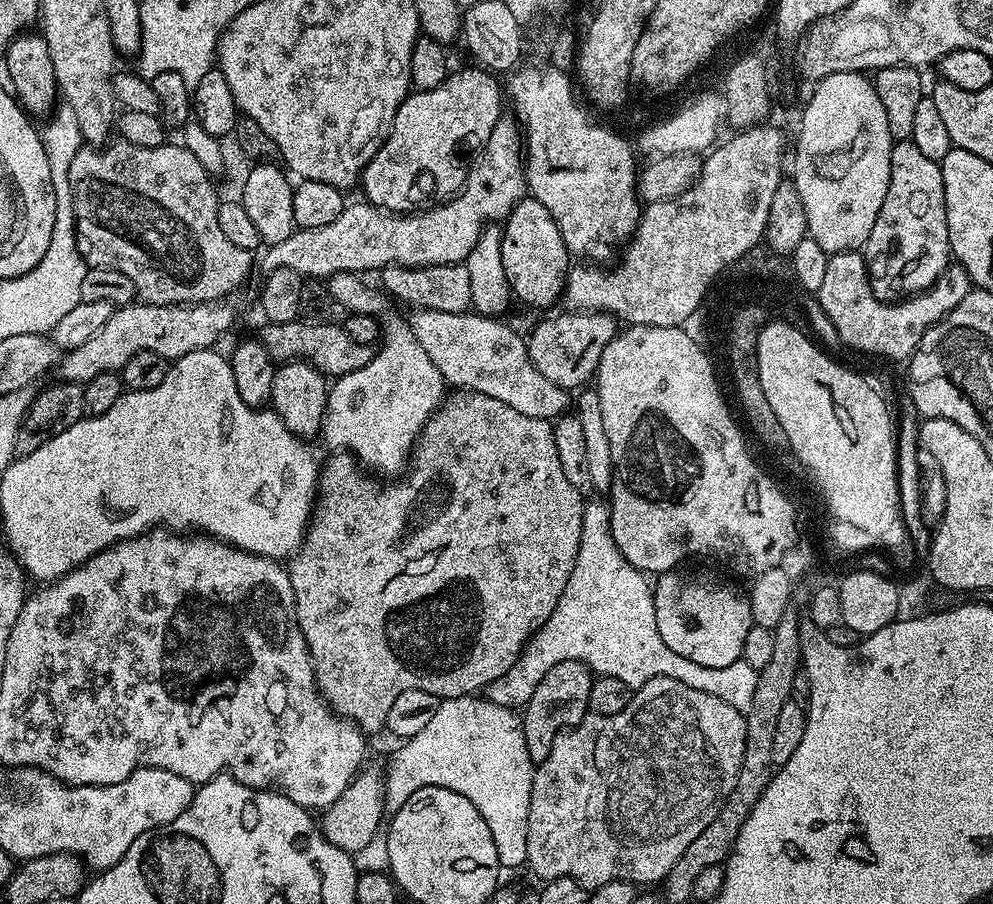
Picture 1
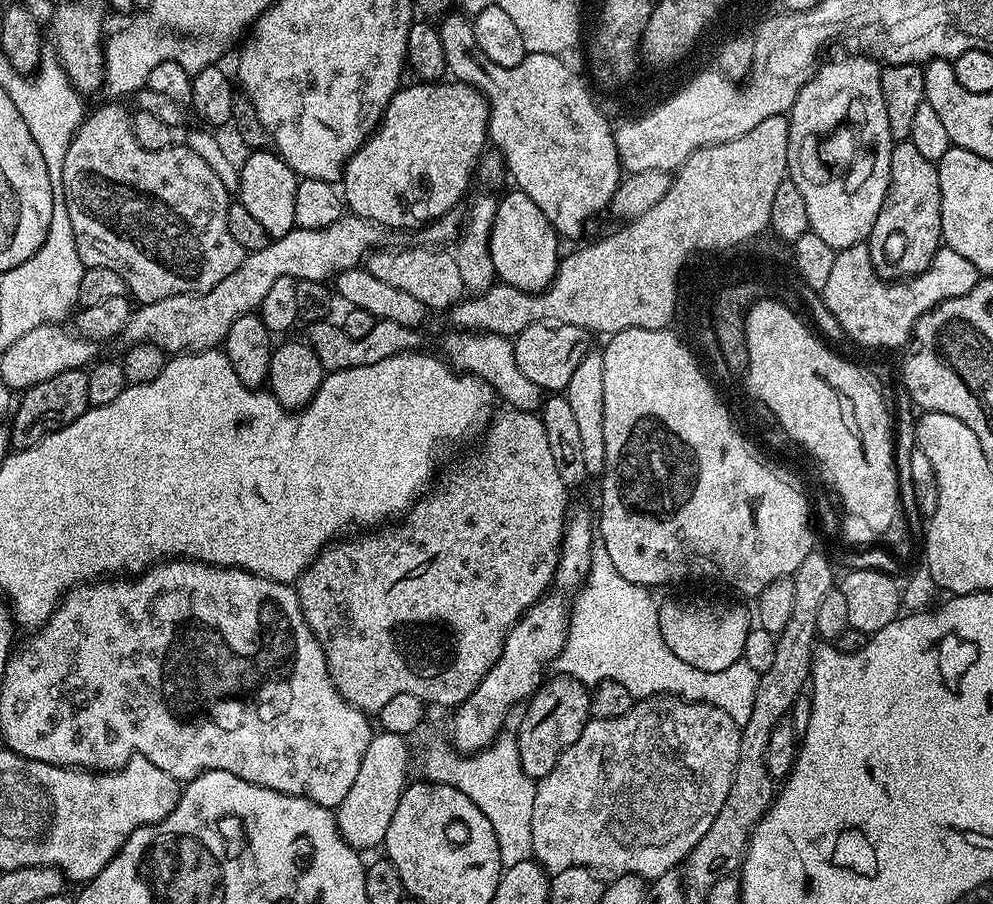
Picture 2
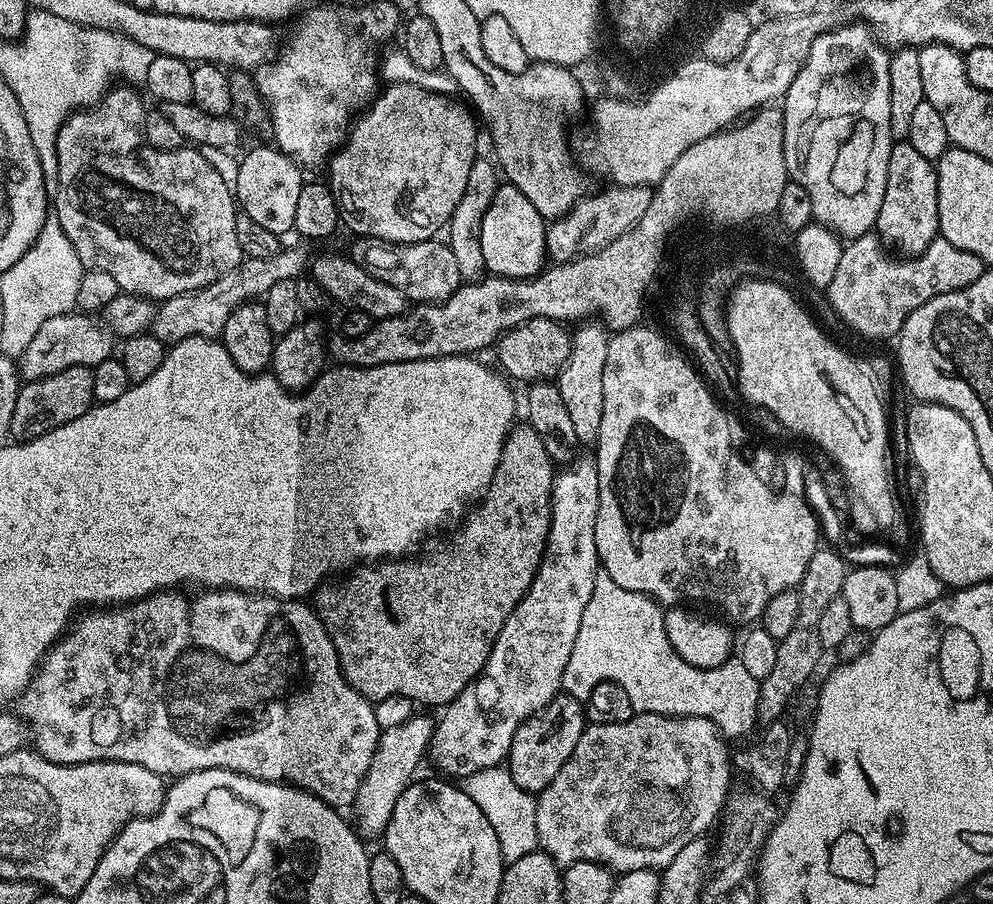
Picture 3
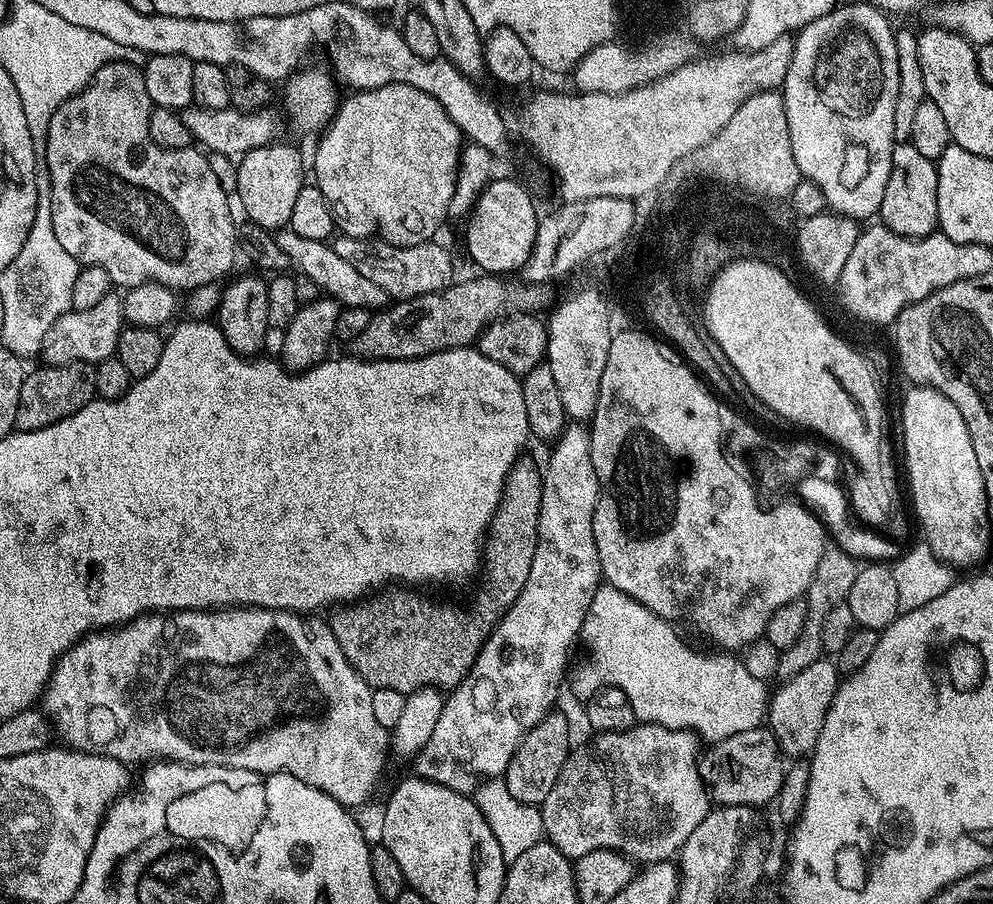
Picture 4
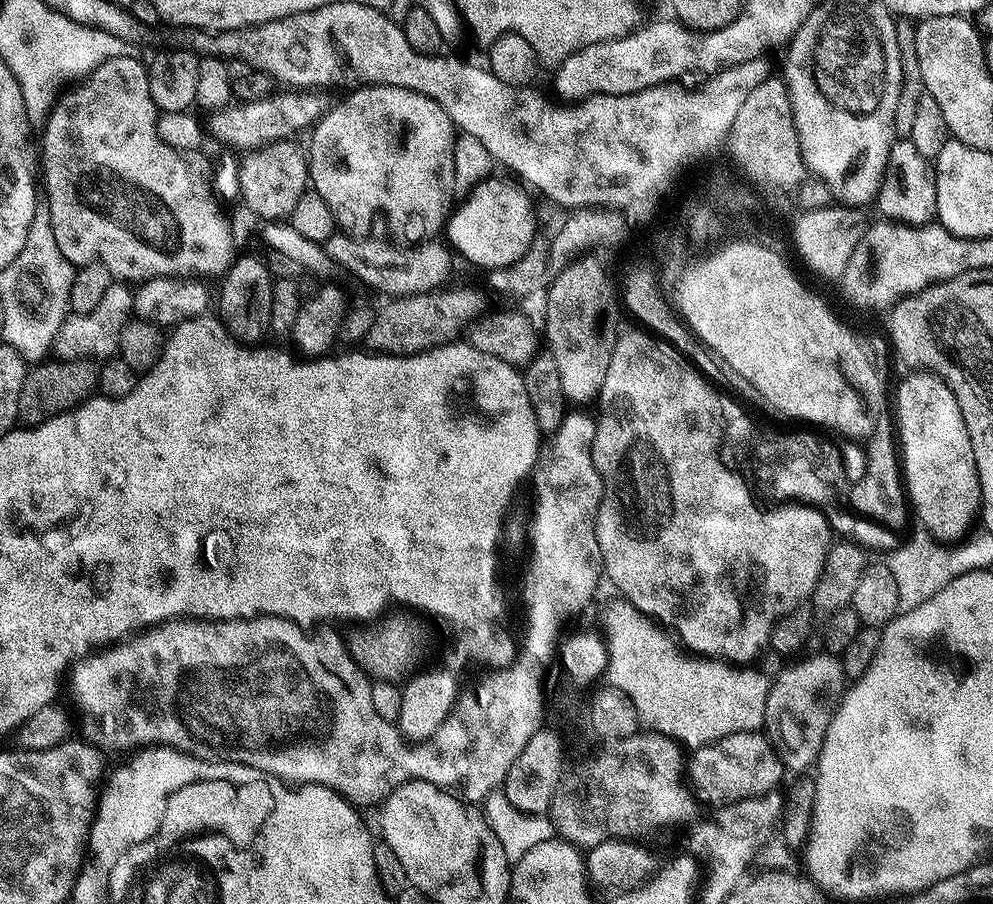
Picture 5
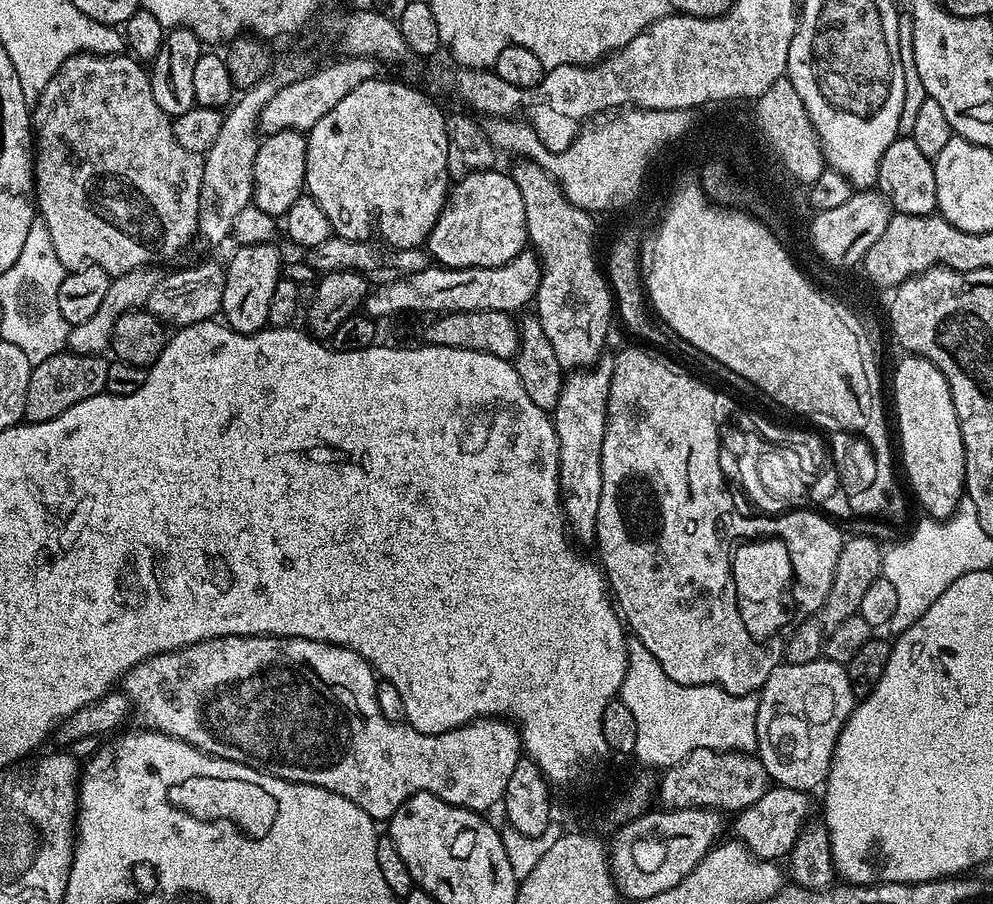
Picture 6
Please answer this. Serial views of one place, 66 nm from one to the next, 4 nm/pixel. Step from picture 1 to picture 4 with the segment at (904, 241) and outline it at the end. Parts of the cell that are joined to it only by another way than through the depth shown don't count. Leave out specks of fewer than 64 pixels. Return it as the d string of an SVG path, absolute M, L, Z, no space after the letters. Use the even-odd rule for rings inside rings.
M911 142L896 144L892 150L890 178L886 182L886 194L882 194L879 223L885 224L899 236L929 236L938 228L938 174L936 164L914 150Z

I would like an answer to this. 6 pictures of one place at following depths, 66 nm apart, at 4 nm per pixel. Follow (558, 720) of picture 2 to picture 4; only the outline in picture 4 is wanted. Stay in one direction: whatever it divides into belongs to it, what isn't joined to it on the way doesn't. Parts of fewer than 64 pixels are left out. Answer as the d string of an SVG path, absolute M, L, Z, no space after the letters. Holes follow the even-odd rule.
M549 711L544 719L524 735L514 758L510 758L510 766L503 774L503 782L510 790L510 794L514 794L514 798L523 804L543 804L550 790L554 790L554 782L558 782L558 774L570 755L568 720L556 711Z

